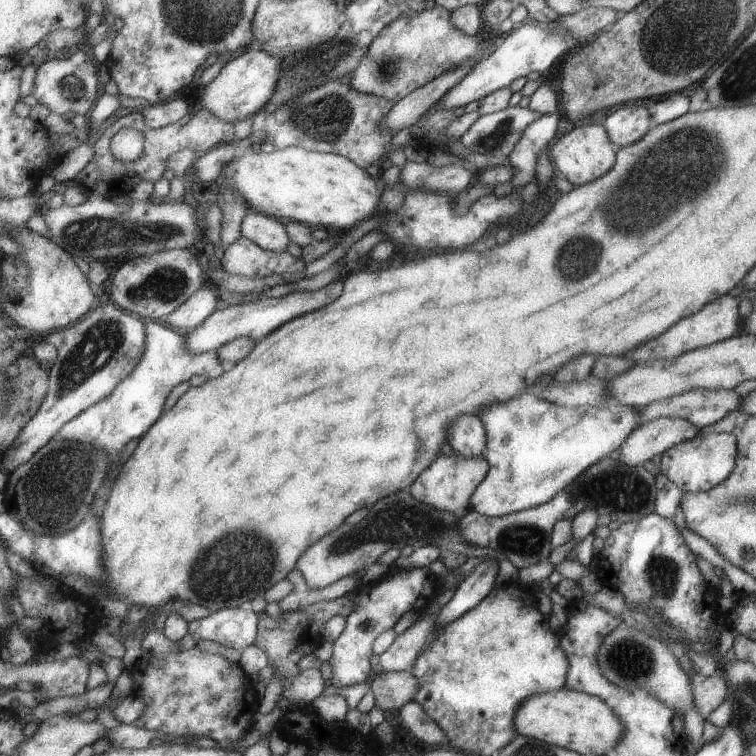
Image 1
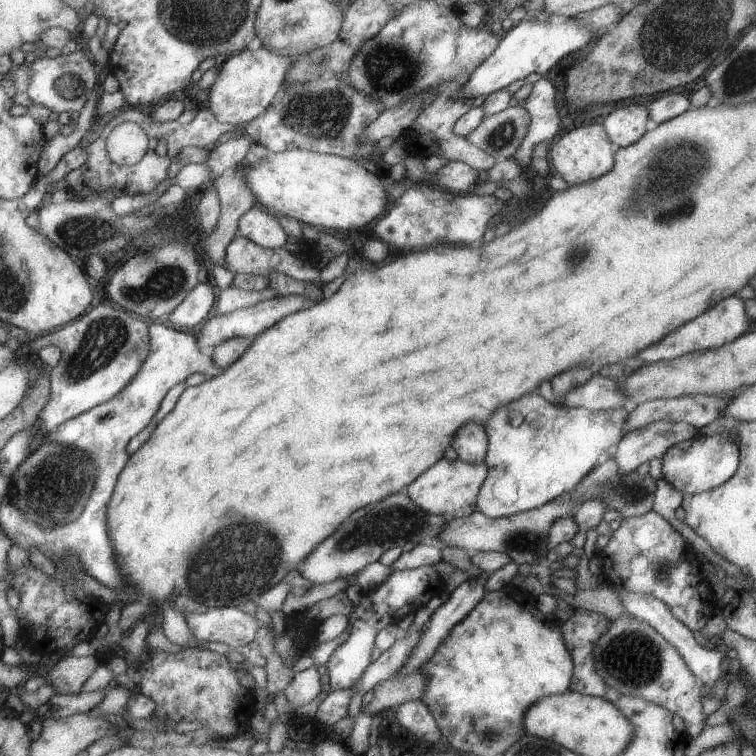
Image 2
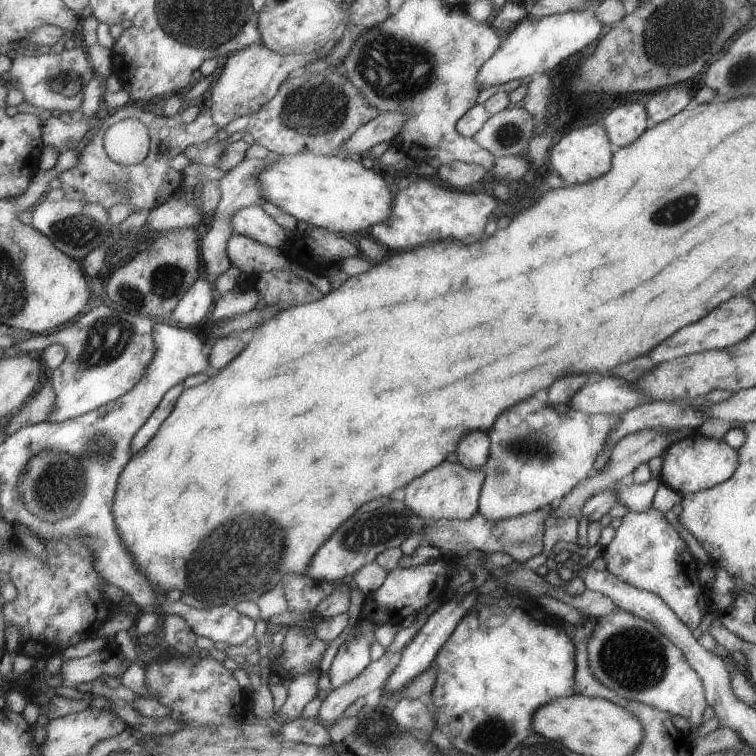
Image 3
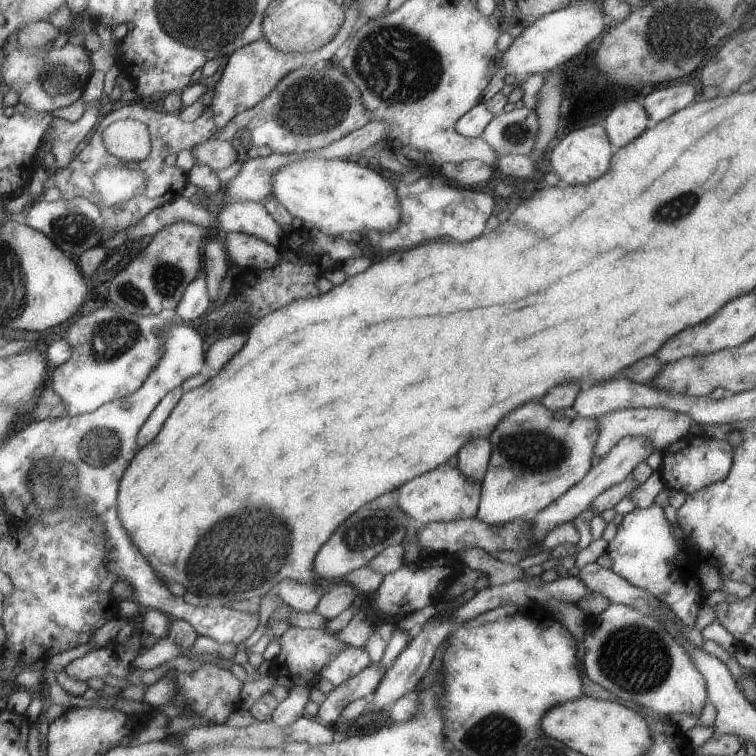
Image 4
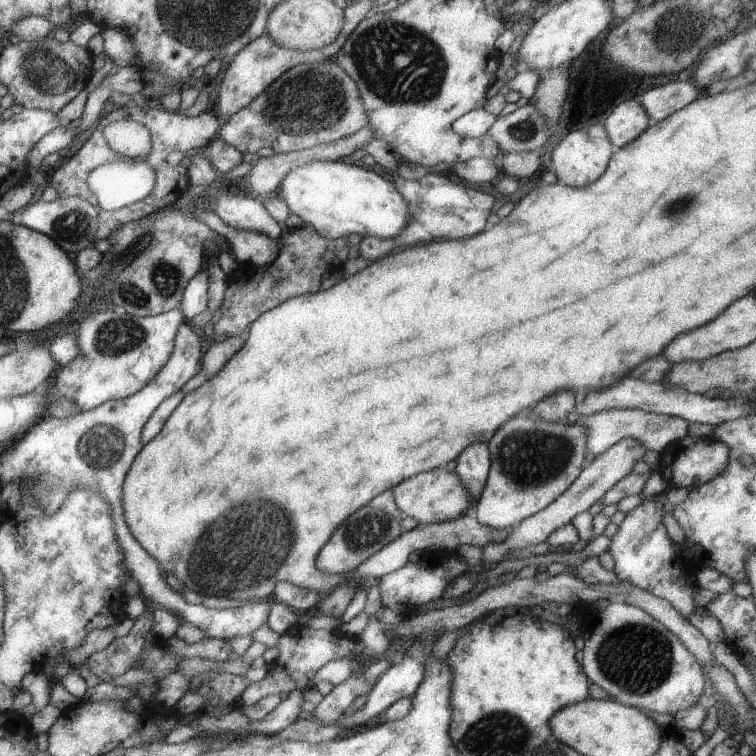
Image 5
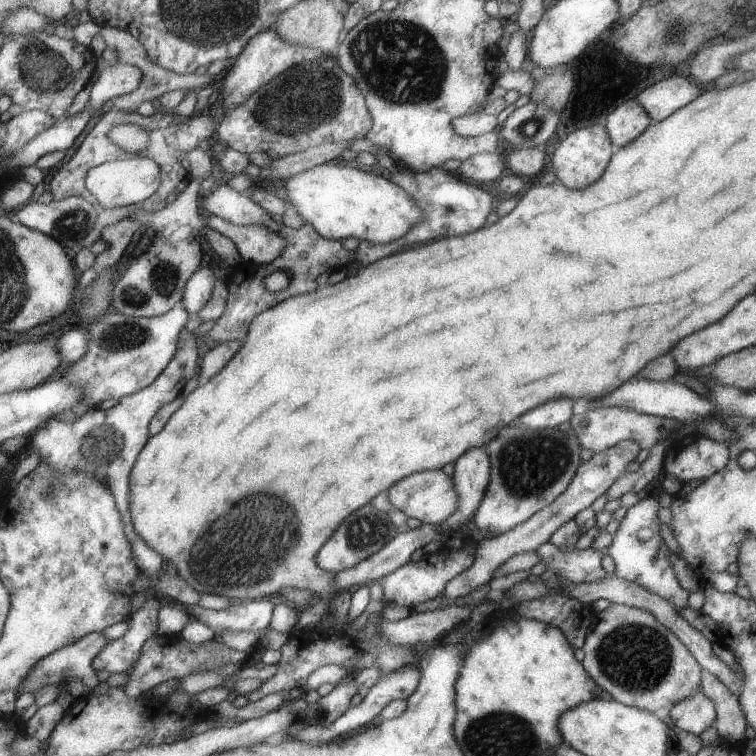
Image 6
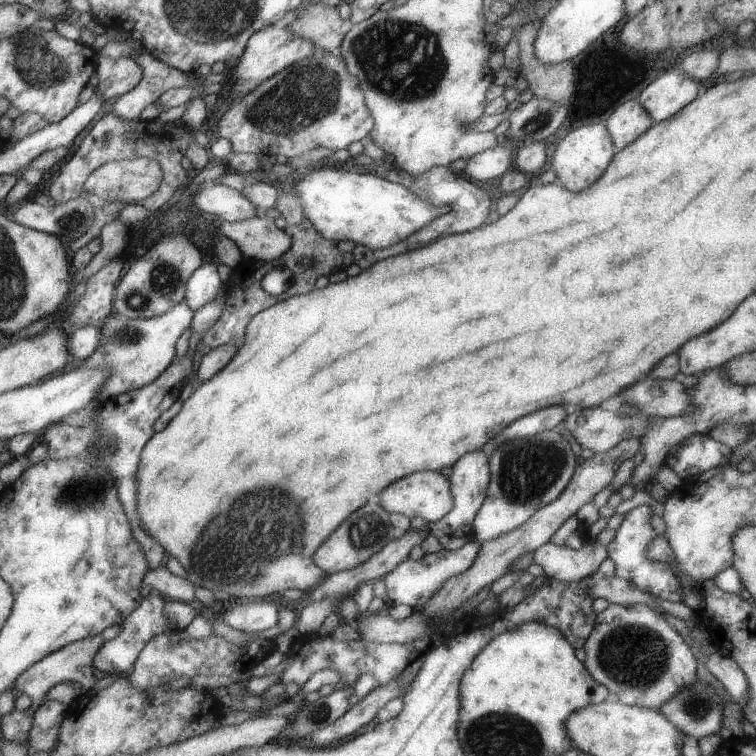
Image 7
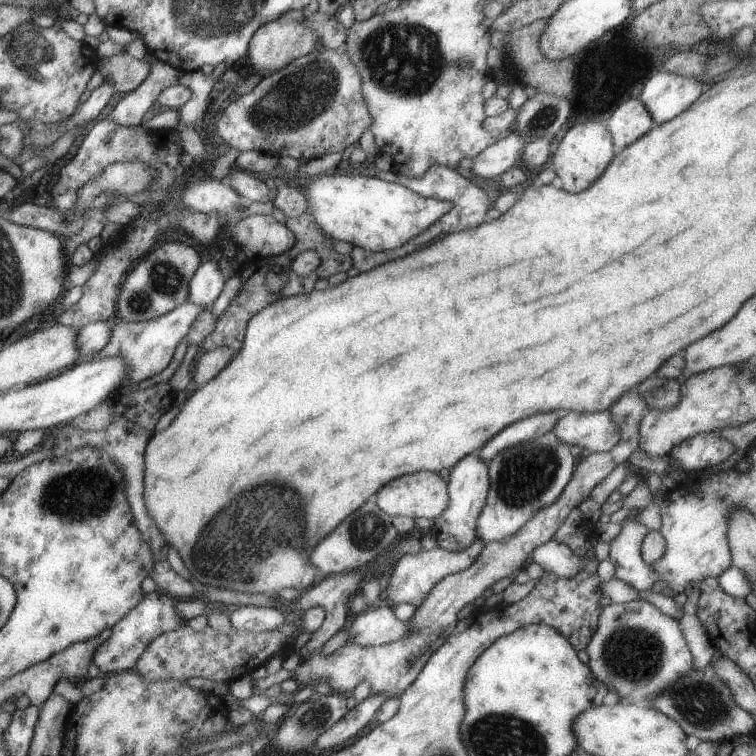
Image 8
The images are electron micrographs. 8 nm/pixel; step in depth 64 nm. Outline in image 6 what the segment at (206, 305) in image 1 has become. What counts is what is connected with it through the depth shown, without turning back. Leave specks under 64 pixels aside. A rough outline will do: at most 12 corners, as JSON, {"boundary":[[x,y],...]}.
{"boundary":[[199,267],[184,284],[180,302],[195,315],[209,300],[214,274]]}

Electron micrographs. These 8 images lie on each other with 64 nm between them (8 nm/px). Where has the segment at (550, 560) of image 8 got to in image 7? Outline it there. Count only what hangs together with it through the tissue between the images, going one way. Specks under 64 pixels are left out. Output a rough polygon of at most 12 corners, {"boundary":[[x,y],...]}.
{"boundary":[[547,541],[532,553],[546,578],[565,584],[597,575],[607,557],[594,542]]}

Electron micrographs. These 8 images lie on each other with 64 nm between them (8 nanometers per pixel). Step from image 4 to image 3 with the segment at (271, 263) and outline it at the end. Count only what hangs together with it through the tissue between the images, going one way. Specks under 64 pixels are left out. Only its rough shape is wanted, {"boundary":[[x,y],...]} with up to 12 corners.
{"boundary":[[234,232],[227,239],[230,266],[252,278],[286,269],[324,295],[325,276],[290,263],[286,250]]}

